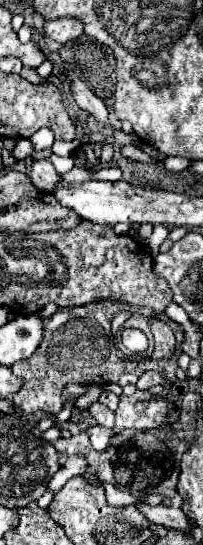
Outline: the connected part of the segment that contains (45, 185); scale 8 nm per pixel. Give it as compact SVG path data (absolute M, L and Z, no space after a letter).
M35 161L31 165L31 183L39 189L39 191L47 191L47 193L55 193L55 187L63 181L61 175L55 171L55 167L51 165L51 161Z

